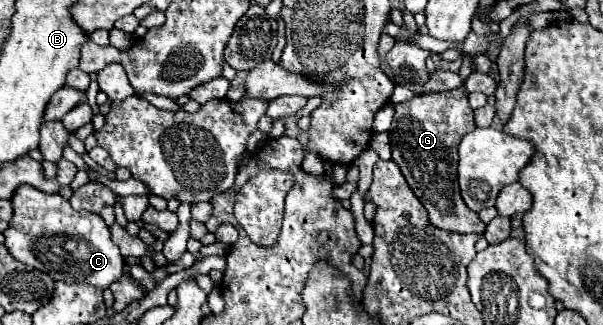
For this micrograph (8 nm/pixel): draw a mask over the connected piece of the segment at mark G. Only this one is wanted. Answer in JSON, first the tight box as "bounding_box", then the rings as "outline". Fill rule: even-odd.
{"bounding_box":[389,83,485,235],"outline":[[[464,83],[451,91],[423,93],[415,99],[397,103],[395,119],[389,131],[393,161],[401,167],[411,191],[427,209],[431,225],[461,235],[483,233],[485,223],[463,203],[457,185],[457,145],[475,129],[473,109],[469,107]]]}

